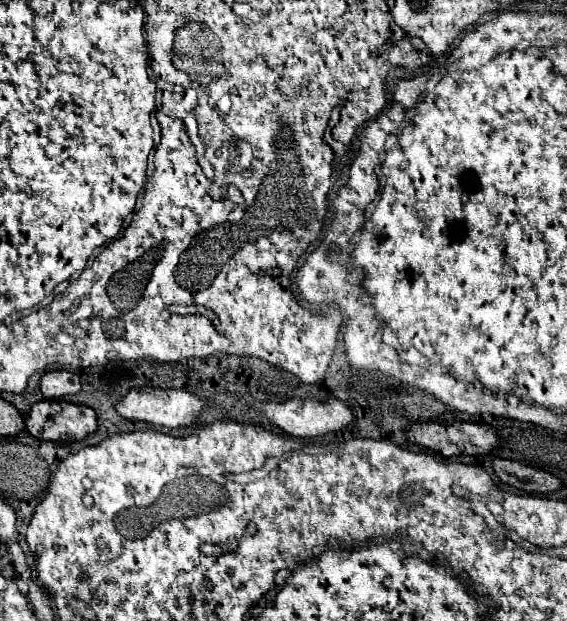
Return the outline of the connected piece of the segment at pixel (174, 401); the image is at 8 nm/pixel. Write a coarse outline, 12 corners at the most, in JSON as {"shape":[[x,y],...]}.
{"shape":[[132,388],[114,408],[128,420],[178,428],[206,406],[186,390]]}

